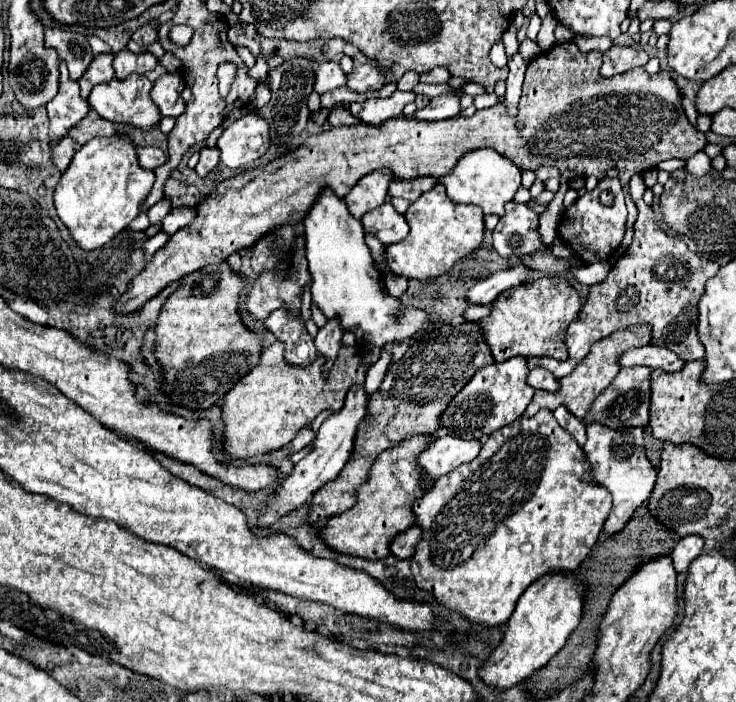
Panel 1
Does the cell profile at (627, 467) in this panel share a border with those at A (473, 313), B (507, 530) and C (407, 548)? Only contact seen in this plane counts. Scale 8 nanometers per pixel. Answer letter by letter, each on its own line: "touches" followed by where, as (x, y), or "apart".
A: apart
B: touches (597, 483)
C: apart

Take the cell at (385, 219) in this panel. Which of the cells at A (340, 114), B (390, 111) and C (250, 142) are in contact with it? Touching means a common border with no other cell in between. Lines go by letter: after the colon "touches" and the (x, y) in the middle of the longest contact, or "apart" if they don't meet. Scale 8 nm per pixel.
A: apart
B: apart
C: apart

